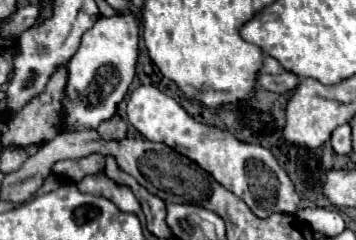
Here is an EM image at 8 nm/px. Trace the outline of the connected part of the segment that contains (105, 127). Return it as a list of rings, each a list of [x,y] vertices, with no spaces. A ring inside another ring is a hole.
[[[114,114],[108,122],[102,122],[96,132],[100,134],[100,138],[104,140],[120,140],[120,138],[126,138],[126,132],[128,132],[128,124],[118,116]]]

